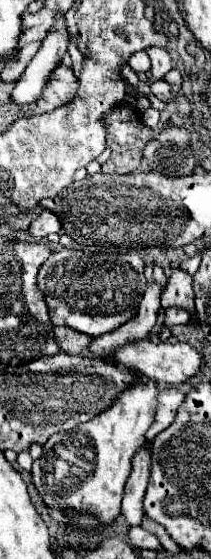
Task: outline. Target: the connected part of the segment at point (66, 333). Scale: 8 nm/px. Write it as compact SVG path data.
M54 327L54 339L60 345L60 349L70 355L84 355L88 341L92 341L92 337L84 333L76 333L74 329L68 327Z

